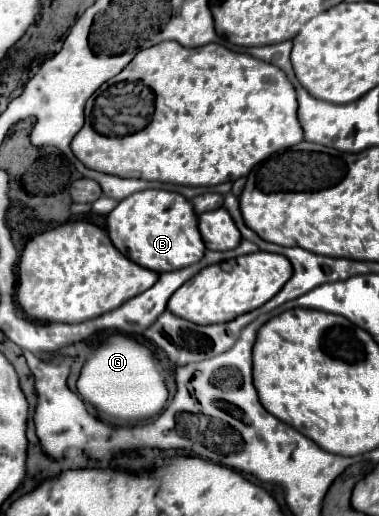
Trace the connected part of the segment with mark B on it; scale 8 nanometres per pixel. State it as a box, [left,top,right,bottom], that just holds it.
[107,189,205,273]

